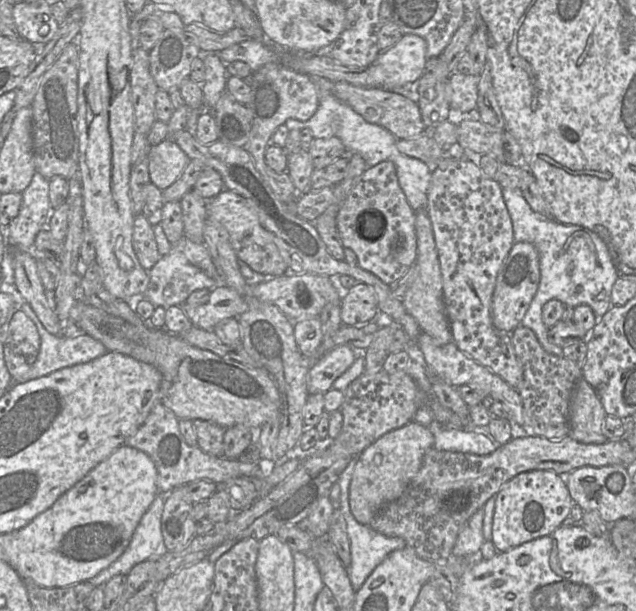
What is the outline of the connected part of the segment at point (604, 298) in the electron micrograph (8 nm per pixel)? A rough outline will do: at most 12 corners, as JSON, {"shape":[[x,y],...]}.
{"shape":[[502,188],[514,242],[539,255],[521,321],[553,355],[544,304],[589,305],[597,323],[619,277],[607,244]]}

